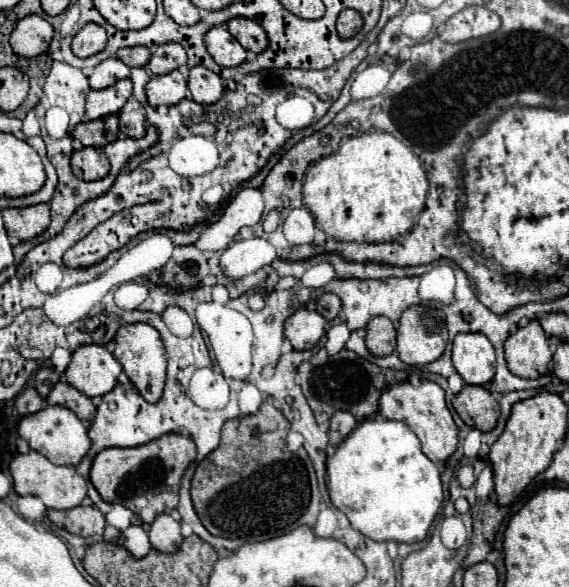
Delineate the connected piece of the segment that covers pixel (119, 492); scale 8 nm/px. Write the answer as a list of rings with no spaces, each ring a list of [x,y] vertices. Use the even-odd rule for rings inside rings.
[[[167,433],[151,443],[129,449],[103,449],[91,467],[91,483],[107,503],[127,505],[141,521],[151,523],[161,513],[171,513],[179,501],[179,481],[195,459],[195,443],[191,437],[179,433]],[[139,497],[147,499],[147,505],[135,505]]]

